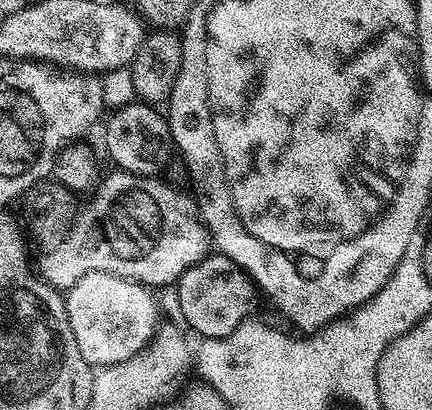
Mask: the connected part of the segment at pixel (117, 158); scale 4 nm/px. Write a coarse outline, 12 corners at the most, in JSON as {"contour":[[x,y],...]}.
{"contour":[[133,103],[105,120],[107,160],[156,177],[174,157],[168,118]]}

